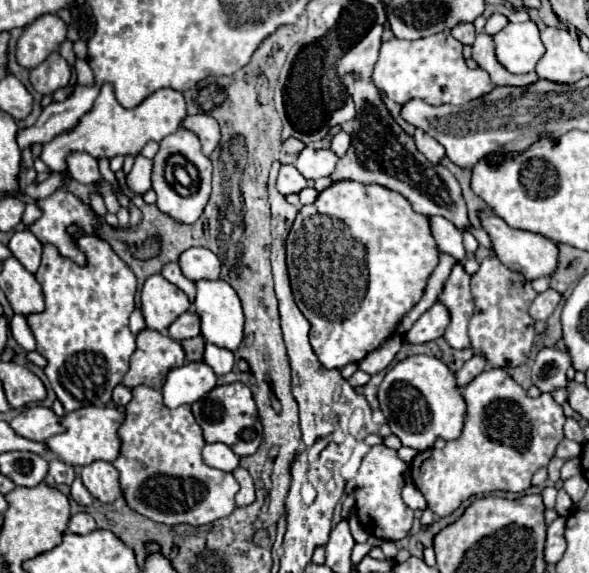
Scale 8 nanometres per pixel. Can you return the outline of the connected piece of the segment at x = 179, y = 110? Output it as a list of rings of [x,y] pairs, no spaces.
[[[102,84],[98,98],[94,100],[92,108],[80,118],[80,124],[44,144],[40,158],[52,172],[64,172],[64,156],[68,156],[68,152],[86,152],[96,160],[100,158],[110,160],[114,156],[126,154],[138,156],[144,144],[148,144],[150,140],[160,142],[164,136],[176,132],[184,116],[186,116],[184,96],[172,88],[160,88],[152,96],[148,96],[148,100],[142,100],[136,108],[128,110],[116,100],[112,84]]]

